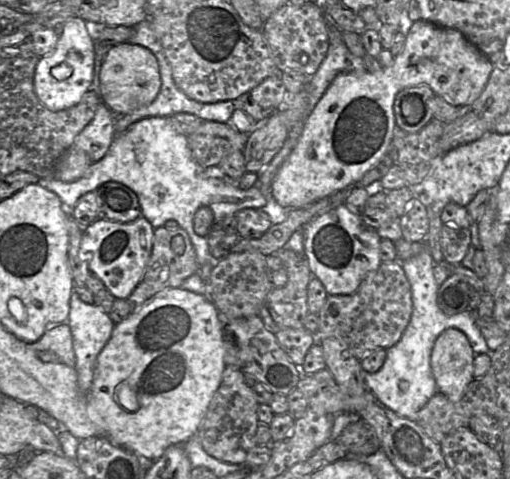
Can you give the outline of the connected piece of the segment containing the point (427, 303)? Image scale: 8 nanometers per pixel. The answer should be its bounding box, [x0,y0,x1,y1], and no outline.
[362,248,491,421]

